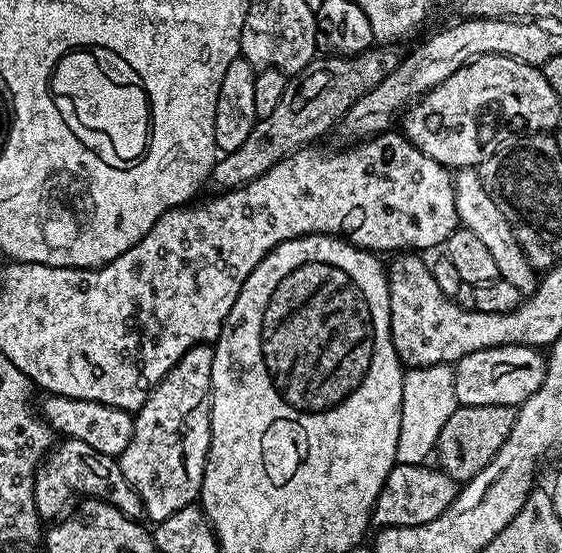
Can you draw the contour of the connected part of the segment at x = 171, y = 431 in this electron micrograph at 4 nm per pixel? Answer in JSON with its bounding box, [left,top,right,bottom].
[118,343,213,523]

